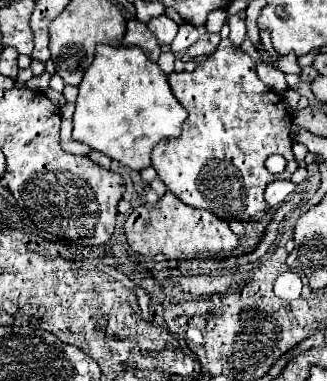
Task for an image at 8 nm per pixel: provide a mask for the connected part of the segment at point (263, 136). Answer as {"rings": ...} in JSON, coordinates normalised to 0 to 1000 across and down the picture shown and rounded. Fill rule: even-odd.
{"rings":[[[682,100],[664,121],[664,131],[639,147],[621,173],[602,173],[590,189],[529,189],[517,194],[517,220],[529,231],[529,247],[560,273],[560,283],[578,294],[560,346],[535,367],[498,367],[486,383],[474,383],[462,420],[468,441],[480,446],[480,462],[511,483],[511,493],[566,535],[590,546],[621,546],[639,556],[657,556],[676,577],[713,583],[761,583],[792,572],[817,530],[804,520],[804,504],[817,483],[841,472],[884,472],[884,462],[908,446],[908,425],[890,399],[896,367],[890,357],[890,304],[872,283],[865,252],[823,236],[780,189],[780,163],[768,147],[755,147],[737,126],[713,121],[700,100]],[[829,404],[859,404],[878,420],[878,441],[859,457],[829,457],[810,441],[810,420]]]}

